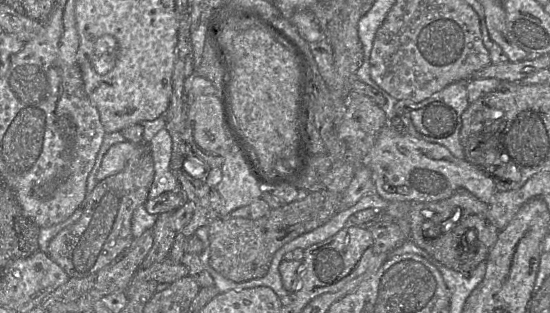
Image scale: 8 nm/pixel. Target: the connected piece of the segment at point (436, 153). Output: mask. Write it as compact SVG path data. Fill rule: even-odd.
M389 120L378 133L377 139L365 156L365 164L373 172L374 190L384 200L407 202L432 202L450 197L456 190L464 188L489 204L492 196L497 192L493 179L472 165L466 159L455 157L443 145L418 139L408 133L399 133L389 126Z

